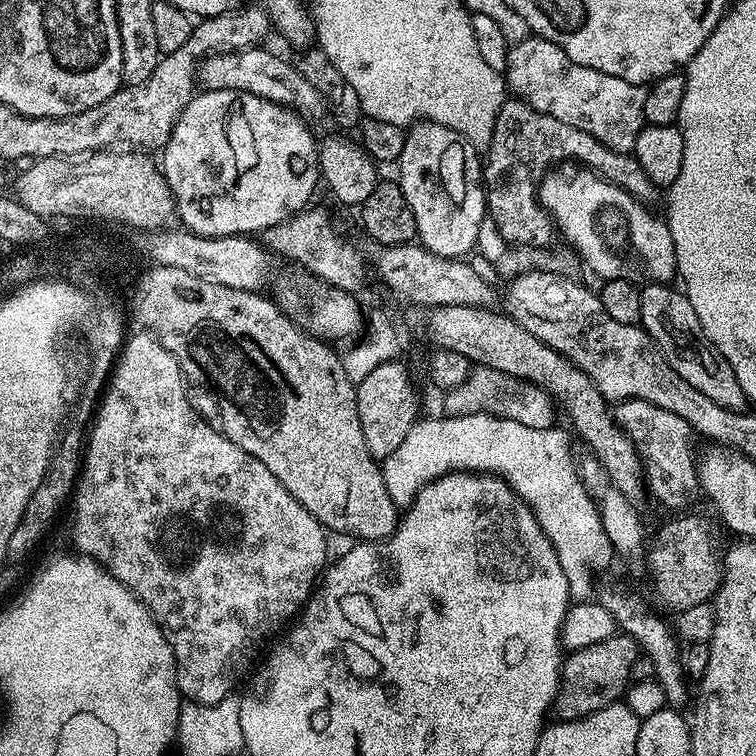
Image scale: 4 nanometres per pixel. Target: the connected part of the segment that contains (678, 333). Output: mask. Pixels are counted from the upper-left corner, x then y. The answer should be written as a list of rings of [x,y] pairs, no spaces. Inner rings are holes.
[[[645,283],[640,288],[639,327],[647,332],[656,349],[664,356],[664,361],[676,371],[678,378],[686,378],[694,390],[706,394],[706,398],[710,398],[710,402],[718,402],[718,406],[735,412],[745,407],[742,386],[738,386],[738,380],[734,378],[734,372],[728,363],[720,359],[705,338],[698,322],[698,314],[694,314],[694,306],[690,306],[687,296],[679,287]]]

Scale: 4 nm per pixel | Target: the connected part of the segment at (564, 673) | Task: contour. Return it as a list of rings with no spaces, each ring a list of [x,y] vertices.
[[[613,634],[604,641],[571,651],[561,667],[561,688],[554,701],[557,717],[561,721],[579,720],[621,699],[629,687],[637,658],[640,658],[638,643],[623,634]]]

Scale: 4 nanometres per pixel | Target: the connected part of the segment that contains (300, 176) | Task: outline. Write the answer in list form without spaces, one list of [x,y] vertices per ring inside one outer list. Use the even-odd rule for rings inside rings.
[[[217,88],[215,90],[204,90],[195,95],[187,106],[180,111],[180,117],[176,119],[175,126],[168,143],[162,149],[162,171],[168,185],[172,191],[172,196],[176,199],[176,211],[178,220],[187,231],[195,236],[207,236],[217,238],[220,236],[248,236],[249,234],[262,234],[267,228],[273,228],[275,224],[281,223],[293,214],[301,211],[304,204],[312,196],[312,191],[316,188],[316,180],[321,179],[320,166],[318,163],[318,144],[312,141],[312,136],[303,128],[301,117],[293,114],[289,109],[283,108],[280,104],[270,102],[266,98],[258,98],[249,92],[235,92],[229,88]]]

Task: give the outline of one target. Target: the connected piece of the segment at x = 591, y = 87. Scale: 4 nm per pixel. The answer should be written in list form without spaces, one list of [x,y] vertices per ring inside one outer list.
[[[529,34],[522,42],[509,47],[506,84],[513,97],[523,100],[525,104],[542,114],[558,118],[558,122],[566,122],[566,126],[574,126],[590,134],[598,142],[613,148],[615,152],[631,153],[636,146],[636,135],[646,124],[644,107],[648,88],[645,85],[631,84],[622,78],[614,78],[614,74],[602,74],[598,70],[578,66],[554,42],[544,40],[535,34]]]

